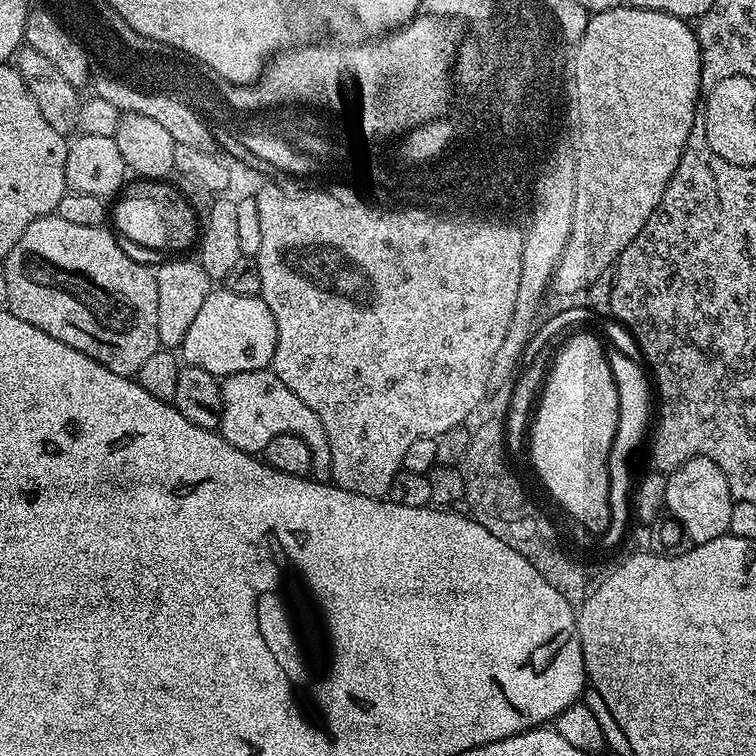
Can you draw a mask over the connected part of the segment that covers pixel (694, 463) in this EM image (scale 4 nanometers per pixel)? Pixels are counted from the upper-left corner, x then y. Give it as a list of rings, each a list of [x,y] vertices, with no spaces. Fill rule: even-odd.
[[[705,456],[690,458],[682,466],[667,473],[668,485],[664,507],[686,530],[693,545],[705,544],[725,535],[730,526],[730,510],[734,503],[732,491],[726,482],[726,474]]]

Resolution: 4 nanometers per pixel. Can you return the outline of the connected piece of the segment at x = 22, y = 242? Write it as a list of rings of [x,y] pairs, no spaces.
[[[55,214],[30,222],[30,226],[26,226],[26,234],[18,238],[14,250],[10,250],[10,254],[2,262],[6,270],[6,298],[8,299],[6,308],[18,318],[22,318],[22,322],[30,322],[30,326],[38,326],[42,334],[50,334],[50,338],[58,338],[58,342],[86,354],[86,358],[94,358],[94,362],[106,366],[106,370],[114,370],[114,374],[135,377],[136,372],[142,370],[142,362],[146,362],[150,354],[159,352],[162,348],[158,338],[158,282],[155,271],[151,267],[148,269],[142,261],[135,260],[127,252],[129,249],[111,231],[110,233],[108,231],[107,227],[77,226],[77,224],[65,222],[63,218],[58,218]]]

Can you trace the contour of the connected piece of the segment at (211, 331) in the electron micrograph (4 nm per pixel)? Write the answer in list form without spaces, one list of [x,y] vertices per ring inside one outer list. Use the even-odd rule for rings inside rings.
[[[220,286],[209,292],[202,302],[202,307],[198,309],[190,330],[186,330],[186,338],[180,344],[178,352],[185,365],[201,367],[210,375],[223,378],[243,372],[265,371],[274,358],[277,338],[278,330],[274,322],[274,314],[270,314],[270,306],[266,306],[264,300],[261,300],[259,296],[234,294],[229,288]]]

